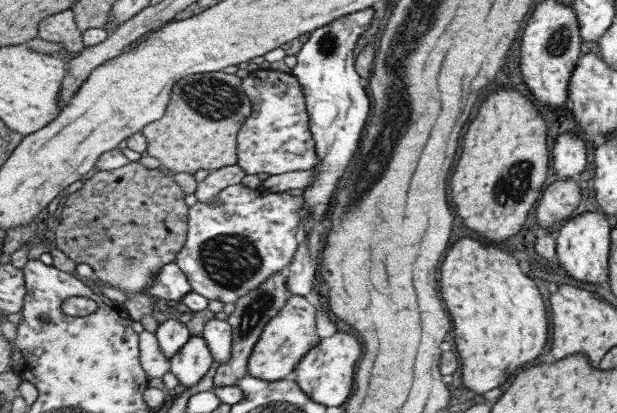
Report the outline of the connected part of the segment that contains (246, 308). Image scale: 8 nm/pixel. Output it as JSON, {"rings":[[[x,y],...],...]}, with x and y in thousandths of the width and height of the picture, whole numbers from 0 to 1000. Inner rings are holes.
{"rings":[[[449,656],[434,668],[423,688],[408,697],[399,714],[389,717],[379,731],[379,751],[370,763],[366,777],[374,792],[374,847],[371,872],[355,881],[345,910],[345,939],[358,935],[381,935],[384,920],[394,920],[399,910],[399,881],[407,857],[410,835],[429,789],[429,782],[449,760],[449,753],[462,736],[468,707],[464,695],[464,673],[459,656]]]}

